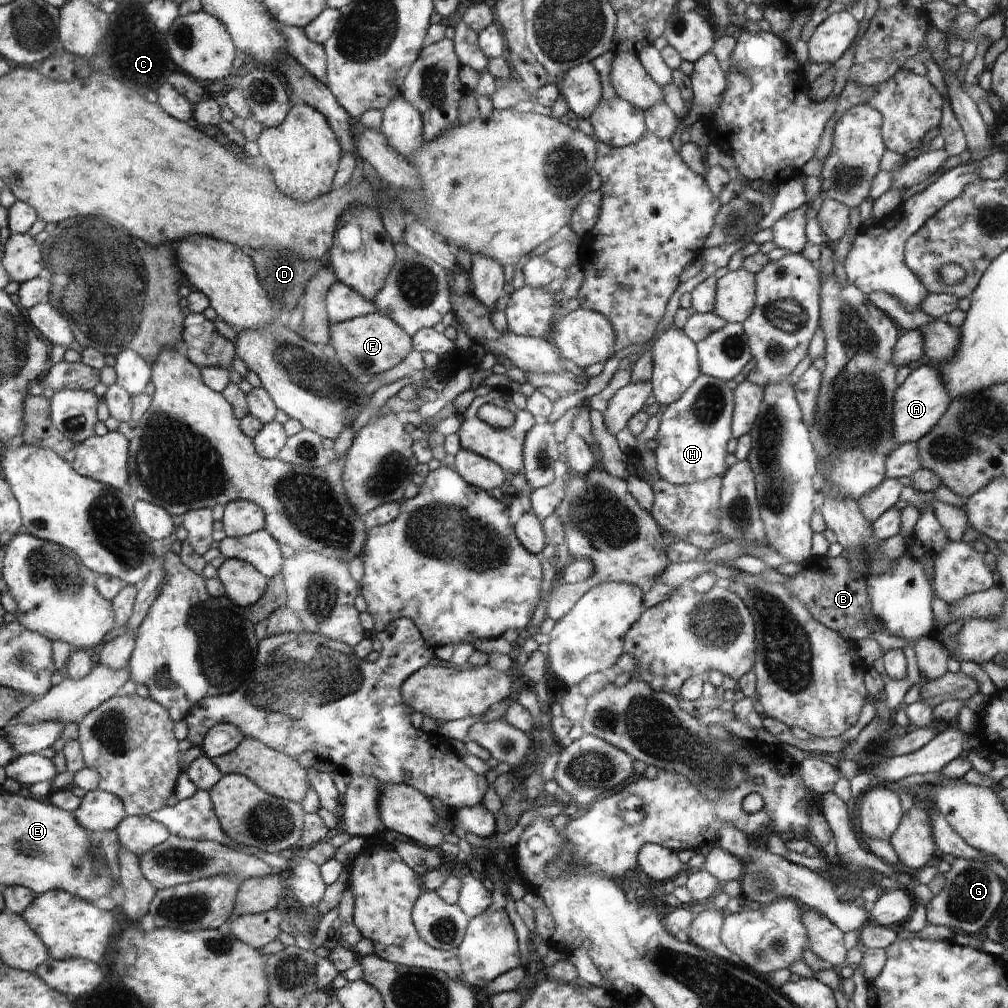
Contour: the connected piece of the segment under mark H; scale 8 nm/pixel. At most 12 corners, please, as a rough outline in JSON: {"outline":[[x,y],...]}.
{"outline":[[700,374],[653,450],[673,485],[727,474],[732,390]]}

